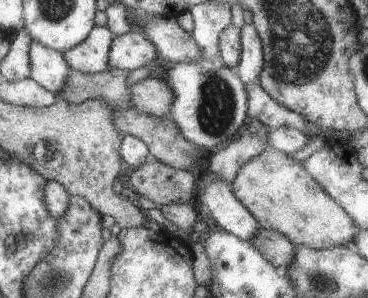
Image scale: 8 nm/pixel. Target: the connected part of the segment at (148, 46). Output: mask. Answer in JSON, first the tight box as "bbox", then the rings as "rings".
{"bbox":[108,30,159,71],"rings":[[[138,30],[115,37],[111,44],[108,59],[110,69],[128,69],[135,71],[137,68],[156,61],[159,56],[155,43]]]}

